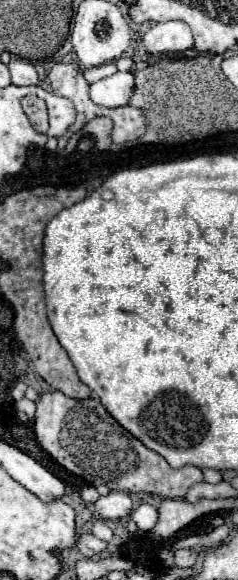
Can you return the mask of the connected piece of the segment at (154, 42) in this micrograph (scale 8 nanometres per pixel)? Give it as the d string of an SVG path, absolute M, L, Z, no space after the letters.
M168 20L152 26L144 36L142 44L148 54L170 54L184 52L194 46L192 30L182 20Z

